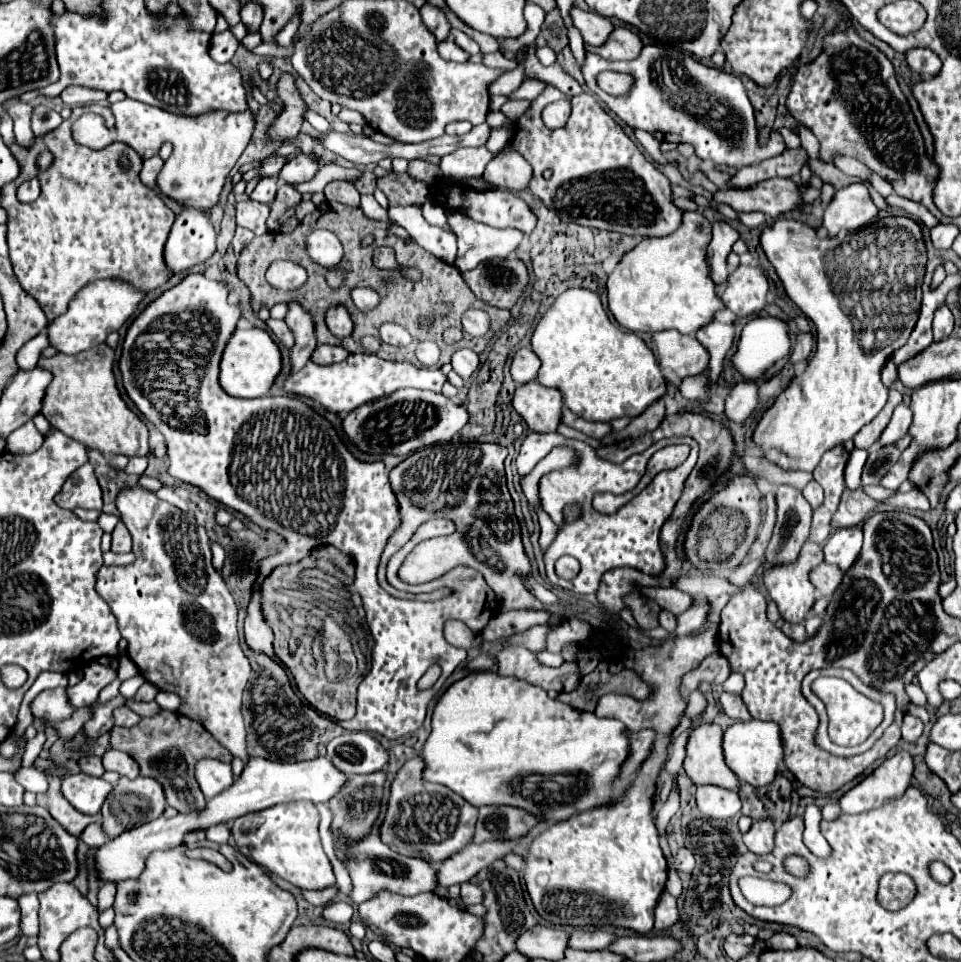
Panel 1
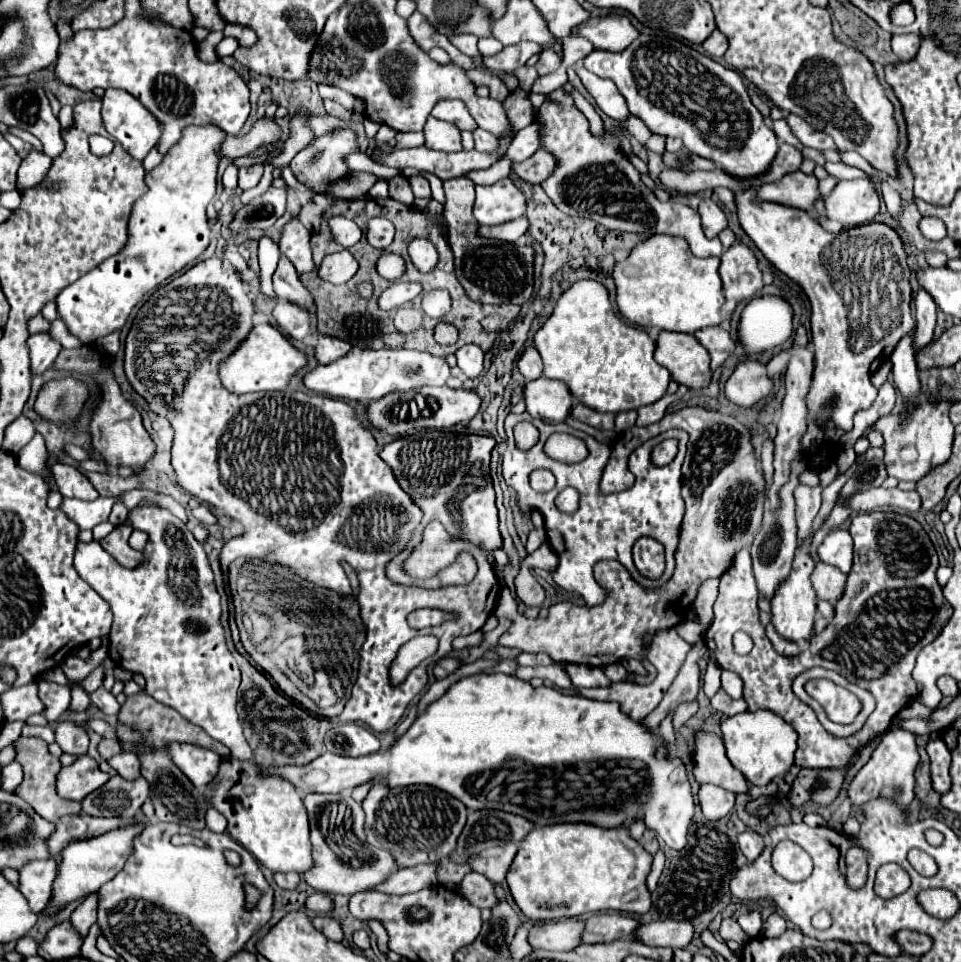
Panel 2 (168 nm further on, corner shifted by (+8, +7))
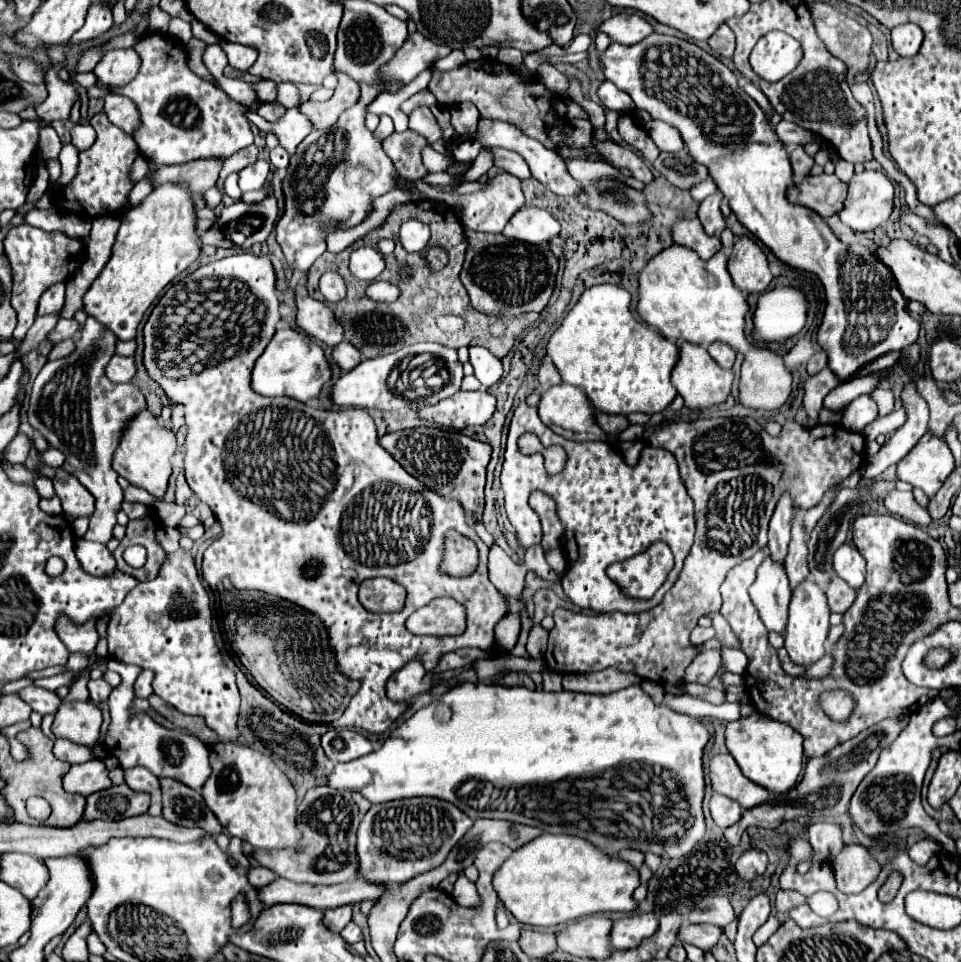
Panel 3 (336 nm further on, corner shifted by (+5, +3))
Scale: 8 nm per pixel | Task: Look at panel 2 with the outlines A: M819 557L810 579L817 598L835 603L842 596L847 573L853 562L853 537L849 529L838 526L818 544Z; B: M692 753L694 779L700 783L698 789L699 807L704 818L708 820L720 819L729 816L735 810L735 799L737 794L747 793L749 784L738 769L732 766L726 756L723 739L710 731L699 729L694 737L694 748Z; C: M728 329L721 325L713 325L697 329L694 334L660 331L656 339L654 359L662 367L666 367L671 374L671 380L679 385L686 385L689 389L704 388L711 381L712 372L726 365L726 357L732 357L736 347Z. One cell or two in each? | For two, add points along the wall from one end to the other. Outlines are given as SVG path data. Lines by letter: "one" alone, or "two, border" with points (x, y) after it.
A: two, border (818, 560), (833, 565), (846, 574)
B: two, border (700, 785), (702, 783), (711, 783), (736, 794)
C: two, border (693, 334), (708, 354), (708, 365), (711, 372)

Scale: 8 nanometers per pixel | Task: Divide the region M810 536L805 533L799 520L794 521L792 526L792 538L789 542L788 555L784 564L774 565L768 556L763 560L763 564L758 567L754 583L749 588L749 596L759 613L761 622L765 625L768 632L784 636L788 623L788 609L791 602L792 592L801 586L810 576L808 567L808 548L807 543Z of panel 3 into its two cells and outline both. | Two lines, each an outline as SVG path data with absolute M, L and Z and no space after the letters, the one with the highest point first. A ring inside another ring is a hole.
M799 520L794 521L788 555L784 561L786 578L789 580L791 592L795 592L797 587L800 587L801 583L810 576L807 548L809 538L810 536L805 533L801 522Z
M768 556L748 590L766 630L784 636L792 596L784 564L774 565Z

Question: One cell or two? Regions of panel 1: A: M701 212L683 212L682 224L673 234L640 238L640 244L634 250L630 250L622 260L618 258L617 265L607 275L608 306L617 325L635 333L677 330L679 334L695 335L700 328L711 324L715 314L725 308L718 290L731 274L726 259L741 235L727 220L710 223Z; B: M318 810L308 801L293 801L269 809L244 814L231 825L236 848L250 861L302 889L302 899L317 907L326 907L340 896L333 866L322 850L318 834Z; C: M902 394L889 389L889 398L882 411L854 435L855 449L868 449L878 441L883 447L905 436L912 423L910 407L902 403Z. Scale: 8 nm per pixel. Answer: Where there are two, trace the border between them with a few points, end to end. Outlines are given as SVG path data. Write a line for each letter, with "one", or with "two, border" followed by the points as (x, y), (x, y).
A: two, border (711, 223), (710, 240), (706, 248), (706, 261), (710, 269), (711, 278), (719, 286)
B: two, border (335, 885), (317, 890), (302, 889)
C: two, border (901, 403), (893, 410), (889, 422), (879, 435), (878, 440)

